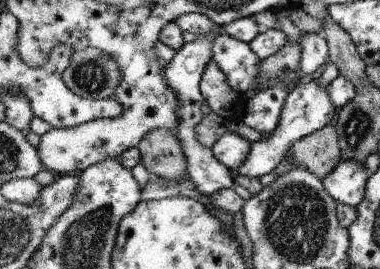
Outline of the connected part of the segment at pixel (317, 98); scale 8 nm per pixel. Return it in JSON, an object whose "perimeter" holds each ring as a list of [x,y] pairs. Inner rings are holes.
{"perimeter":[[[317,76],[311,77],[307,81],[301,81],[293,87],[287,94],[283,104],[280,118],[270,137],[261,139],[250,145],[249,156],[238,168],[232,169],[233,176],[247,176],[248,178],[259,178],[265,173],[274,172],[279,162],[285,157],[285,153],[291,149],[292,145],[303,137],[324,128],[327,124],[333,123],[337,109],[331,103],[326,89],[317,85]]]}

